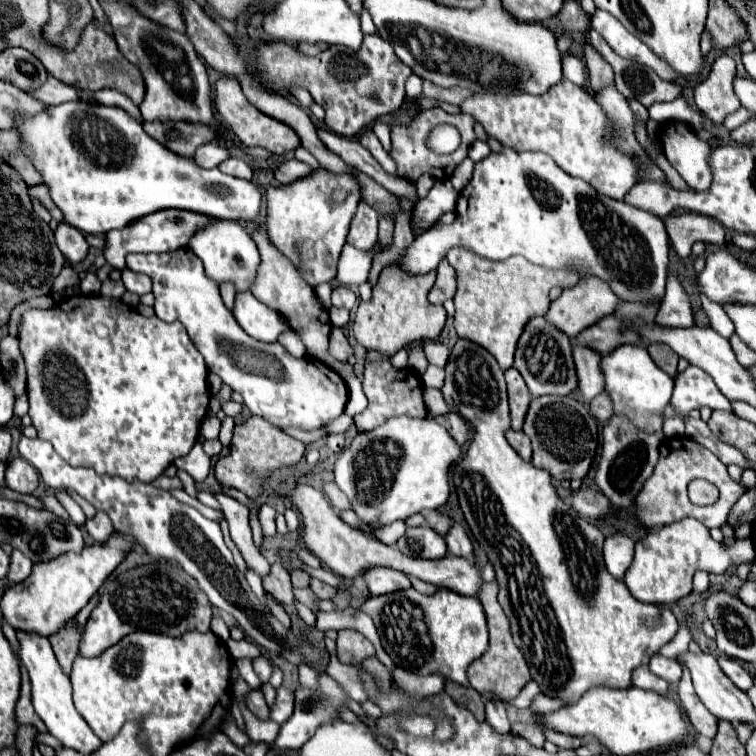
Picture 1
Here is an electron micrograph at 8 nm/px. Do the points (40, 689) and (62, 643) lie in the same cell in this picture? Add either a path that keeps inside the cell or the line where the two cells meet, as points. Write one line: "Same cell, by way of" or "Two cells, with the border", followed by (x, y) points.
Two cells, with the border (48, 637), (63, 672), (69, 675)

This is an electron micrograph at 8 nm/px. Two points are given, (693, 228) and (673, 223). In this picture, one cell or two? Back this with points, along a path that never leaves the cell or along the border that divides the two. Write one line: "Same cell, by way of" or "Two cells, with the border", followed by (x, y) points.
Same cell, by way of (683, 220)

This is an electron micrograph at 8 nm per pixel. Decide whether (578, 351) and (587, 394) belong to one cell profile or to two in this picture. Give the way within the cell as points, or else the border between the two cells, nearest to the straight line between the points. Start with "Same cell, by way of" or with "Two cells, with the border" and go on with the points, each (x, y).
Same cell, by way of (584, 373)

